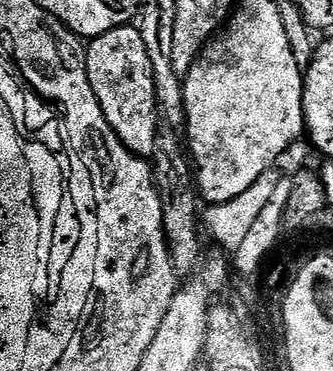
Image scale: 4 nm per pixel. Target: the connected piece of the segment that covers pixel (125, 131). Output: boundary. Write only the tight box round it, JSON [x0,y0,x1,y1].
[85,26,159,158]

